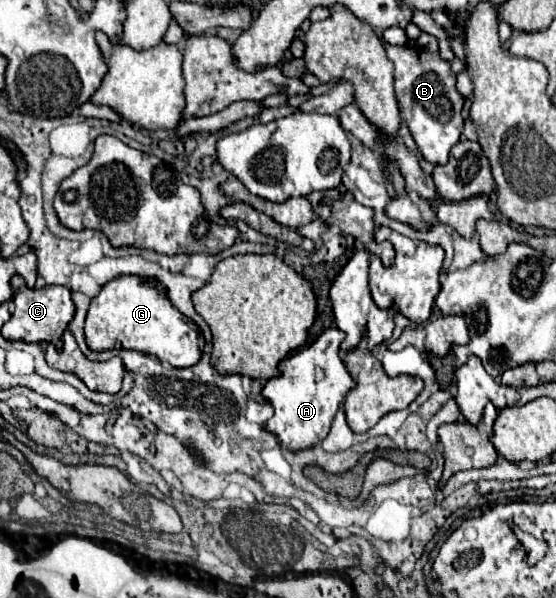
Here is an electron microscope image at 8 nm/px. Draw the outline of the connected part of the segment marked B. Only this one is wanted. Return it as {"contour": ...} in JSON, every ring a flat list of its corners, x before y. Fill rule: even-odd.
{"contour":[[383,42,383,46,387,58,395,64,395,96,421,156,431,164,445,164,449,150,463,134,463,96,457,92,449,62,427,50,417,52,415,48,391,46,387,42]]}

